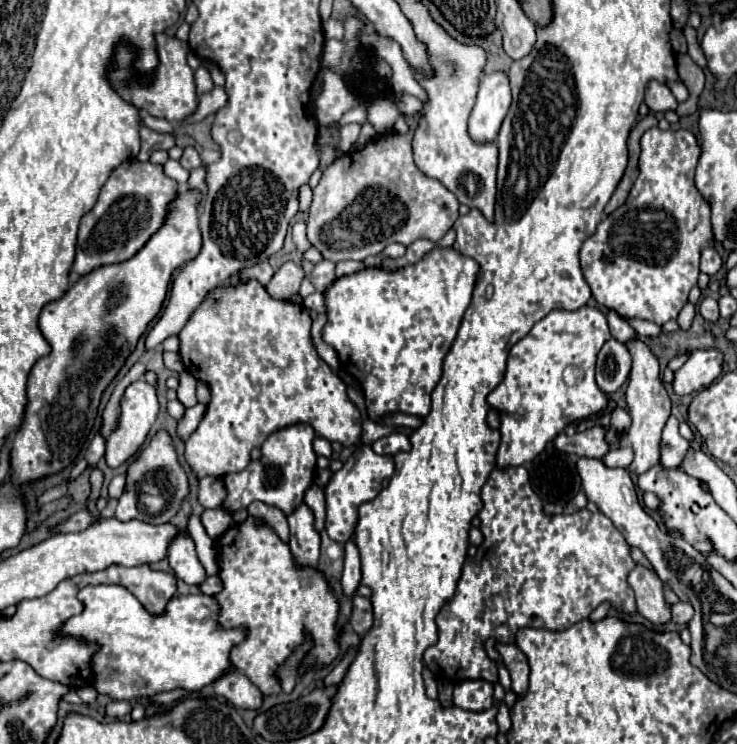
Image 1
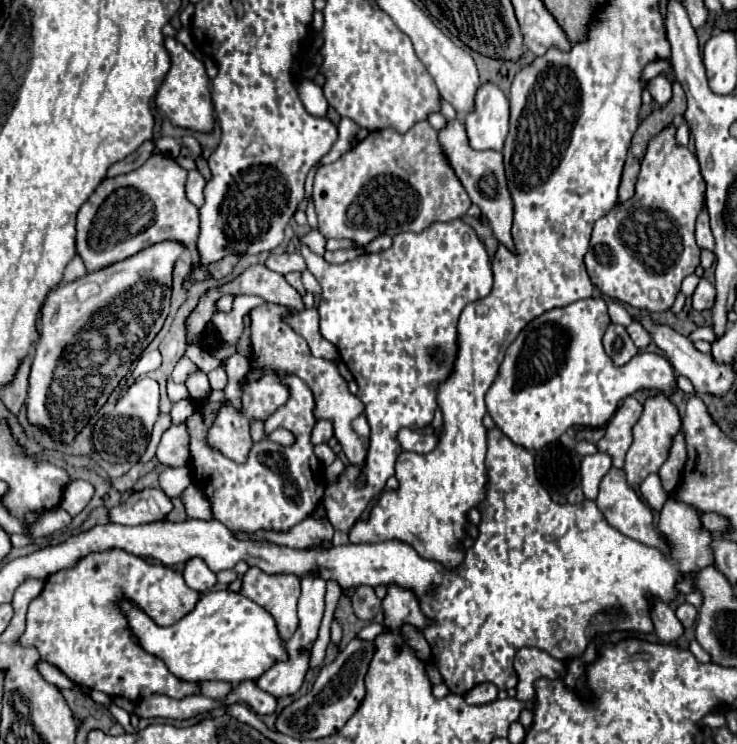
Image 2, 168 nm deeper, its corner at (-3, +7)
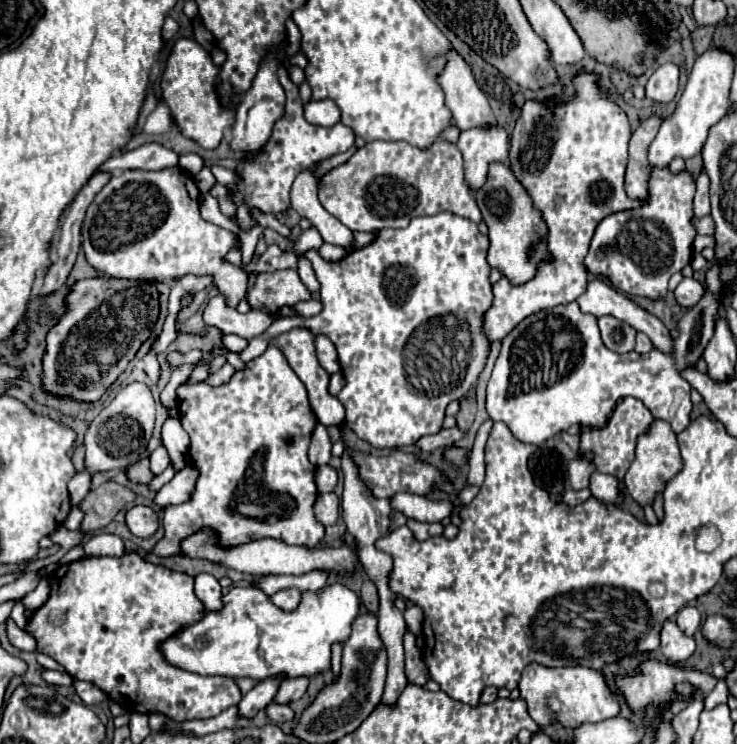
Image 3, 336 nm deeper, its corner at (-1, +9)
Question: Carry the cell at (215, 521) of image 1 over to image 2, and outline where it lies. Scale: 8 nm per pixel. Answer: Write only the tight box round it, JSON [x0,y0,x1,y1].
[182,483,212,519]

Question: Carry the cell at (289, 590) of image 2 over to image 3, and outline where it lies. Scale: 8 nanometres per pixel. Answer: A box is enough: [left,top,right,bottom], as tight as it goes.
[270,589,302,611]

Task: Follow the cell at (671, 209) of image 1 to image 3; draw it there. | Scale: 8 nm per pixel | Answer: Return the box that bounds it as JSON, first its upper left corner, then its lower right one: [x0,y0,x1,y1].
[584,167,694,299]

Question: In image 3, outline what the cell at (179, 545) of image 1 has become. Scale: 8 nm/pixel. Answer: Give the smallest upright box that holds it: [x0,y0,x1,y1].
[194,573,222,611]

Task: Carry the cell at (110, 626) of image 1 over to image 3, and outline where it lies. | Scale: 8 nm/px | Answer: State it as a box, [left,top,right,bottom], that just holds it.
[160,583,358,679]

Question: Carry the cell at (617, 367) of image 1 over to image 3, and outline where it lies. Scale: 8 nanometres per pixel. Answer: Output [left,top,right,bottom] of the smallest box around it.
[598,315,636,353]

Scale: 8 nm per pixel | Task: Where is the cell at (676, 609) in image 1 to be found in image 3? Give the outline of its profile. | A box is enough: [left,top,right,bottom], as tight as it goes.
[676,607,700,637]

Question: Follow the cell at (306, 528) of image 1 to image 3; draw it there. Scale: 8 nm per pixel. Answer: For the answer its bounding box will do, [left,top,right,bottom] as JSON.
[238,677,286,719]

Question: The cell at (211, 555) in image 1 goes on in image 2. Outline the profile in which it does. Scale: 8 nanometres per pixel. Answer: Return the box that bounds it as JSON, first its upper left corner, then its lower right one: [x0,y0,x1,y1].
[158,467,190,497]

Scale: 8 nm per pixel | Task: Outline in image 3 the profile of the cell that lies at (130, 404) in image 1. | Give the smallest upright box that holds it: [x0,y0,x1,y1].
[68,383,154,505]

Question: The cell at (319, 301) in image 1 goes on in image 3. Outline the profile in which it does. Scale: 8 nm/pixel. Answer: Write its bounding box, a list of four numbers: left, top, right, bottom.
[298,255,320,299]

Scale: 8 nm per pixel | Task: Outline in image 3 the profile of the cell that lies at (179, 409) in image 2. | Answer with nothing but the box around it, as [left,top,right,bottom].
[162,417,190,471]

